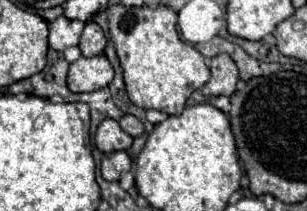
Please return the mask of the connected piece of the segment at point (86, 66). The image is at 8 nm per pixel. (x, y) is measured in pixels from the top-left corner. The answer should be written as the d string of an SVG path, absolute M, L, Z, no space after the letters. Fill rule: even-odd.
M99 54L99 56L91 56L91 58L85 58L81 56L79 60L75 60L69 68L69 76L67 76L67 86L71 92L93 92L93 90L99 90L99 88L105 88L109 82L113 80L113 66L111 62L107 60L105 54Z

